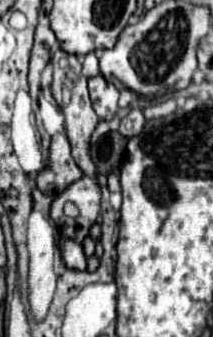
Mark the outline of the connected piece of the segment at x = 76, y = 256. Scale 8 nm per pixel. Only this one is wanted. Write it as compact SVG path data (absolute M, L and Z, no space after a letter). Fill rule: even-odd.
M66 238L62 242L62 258L66 260L66 264L70 264L70 268L78 268L78 270L86 270L86 254L82 244Z

